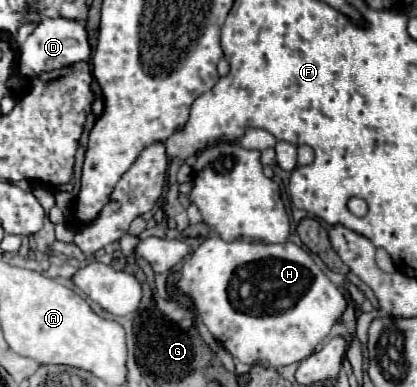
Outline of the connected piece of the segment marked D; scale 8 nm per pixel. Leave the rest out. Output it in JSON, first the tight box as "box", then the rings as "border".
{"box":[18,18,92,78],"border":[[[44,18],[40,24],[36,24],[32,34],[26,38],[26,42],[18,46],[18,52],[20,52],[18,72],[22,76],[34,78],[40,72],[52,72],[52,70],[66,68],[82,60],[88,62],[92,48],[90,48],[88,30],[84,24],[76,20],[68,20],[68,18]]]}

